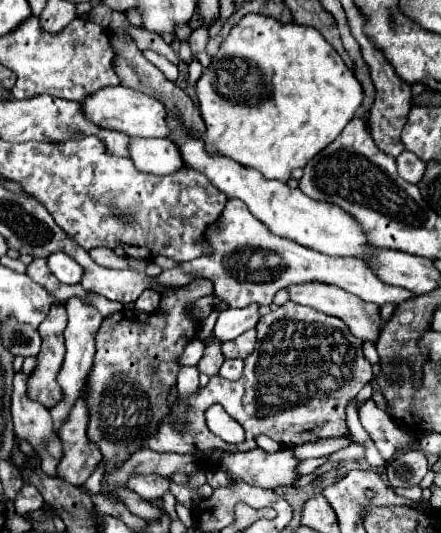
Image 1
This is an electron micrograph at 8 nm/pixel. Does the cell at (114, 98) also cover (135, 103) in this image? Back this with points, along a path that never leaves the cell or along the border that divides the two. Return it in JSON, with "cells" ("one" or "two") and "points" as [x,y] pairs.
{"cells":"one","points":[[125,98]]}

